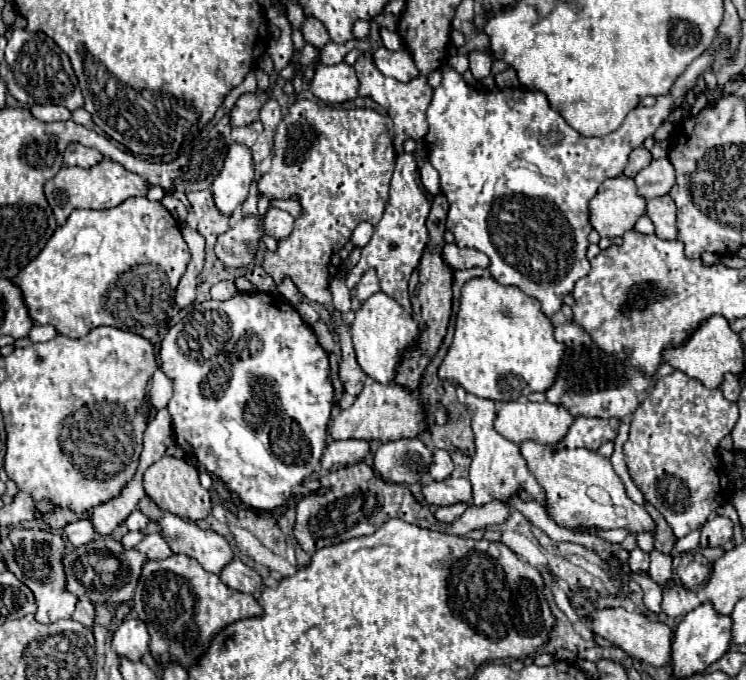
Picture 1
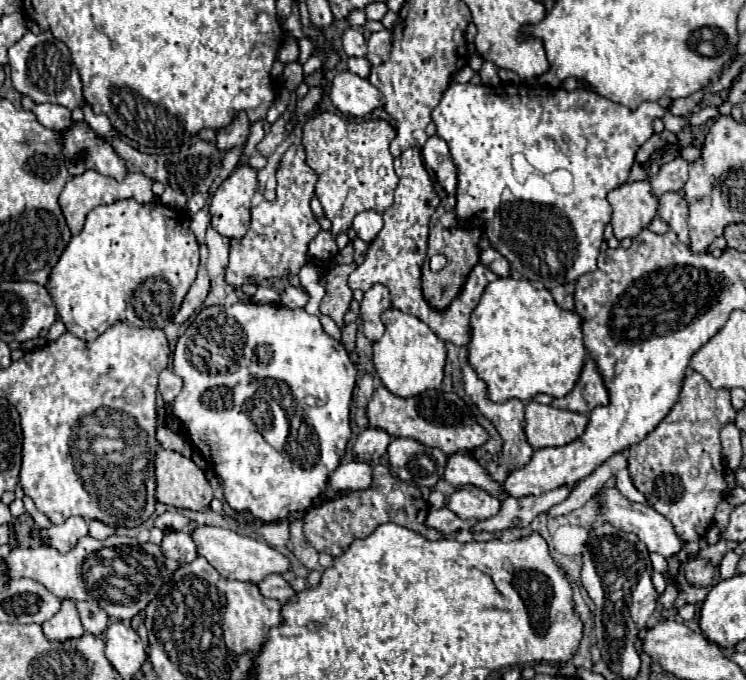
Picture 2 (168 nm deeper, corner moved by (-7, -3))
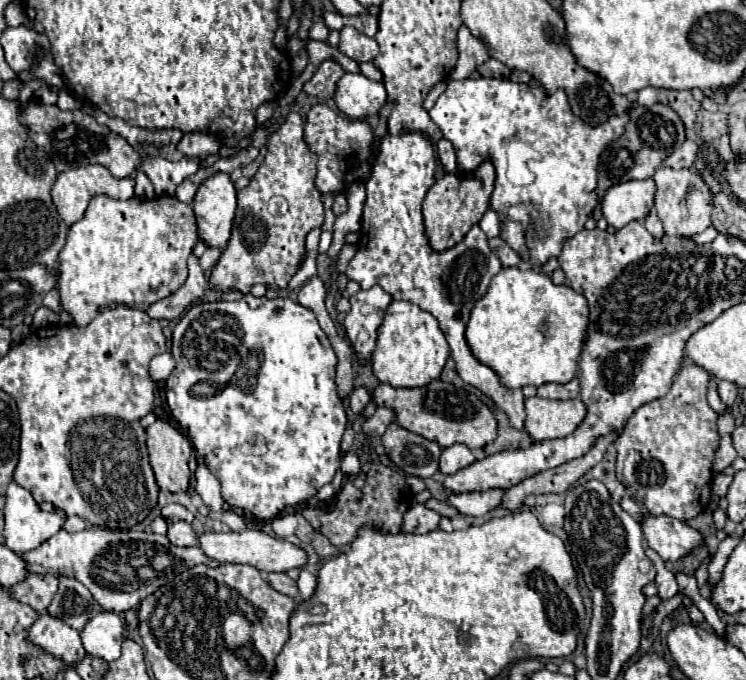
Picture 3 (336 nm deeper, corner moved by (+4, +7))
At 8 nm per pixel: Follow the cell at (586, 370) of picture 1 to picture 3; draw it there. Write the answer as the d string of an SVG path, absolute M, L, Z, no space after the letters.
M573 378L567 384L543 384L537 388L537 396L549 398L549 400L571 400L577 398L581 392L579 378Z

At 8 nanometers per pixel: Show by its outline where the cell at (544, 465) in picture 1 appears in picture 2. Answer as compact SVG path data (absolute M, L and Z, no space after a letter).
M616 488L606 490L606 496L600 500L600 516L602 516L602 520L610 522L612 526L616 526L624 532L634 532L648 546L650 552L658 552L664 558L678 554L684 546L682 538L676 534L676 530L674 530L672 522L668 522L668 518L664 518L662 514L658 514L656 510L652 510L646 504L632 504Z

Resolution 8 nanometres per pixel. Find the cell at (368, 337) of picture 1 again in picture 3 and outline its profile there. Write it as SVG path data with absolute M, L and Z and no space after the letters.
M391 302L385 310L383 324L377 330L377 346L371 354L373 374L383 382L397 388L417 388L439 378L449 356L449 344L439 330L437 320L409 302Z

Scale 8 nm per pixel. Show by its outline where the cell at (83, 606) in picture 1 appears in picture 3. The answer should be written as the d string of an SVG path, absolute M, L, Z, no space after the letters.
M59 578L59 592L49 604L47 612L51 616L61 618L65 624L69 624L75 630L81 630L91 614L93 614L95 600L89 596L89 590L83 584L77 584L77 580Z

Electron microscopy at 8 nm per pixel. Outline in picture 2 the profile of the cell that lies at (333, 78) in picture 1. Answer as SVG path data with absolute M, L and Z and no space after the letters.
M338 72L330 86L332 104L346 116L368 116L382 106L382 94L370 80L352 72Z

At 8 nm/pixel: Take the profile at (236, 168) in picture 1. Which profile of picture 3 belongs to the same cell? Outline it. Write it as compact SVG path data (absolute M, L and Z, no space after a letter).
M215 172L197 190L193 200L199 238L213 248L223 250L233 228L237 210L237 190L229 174Z

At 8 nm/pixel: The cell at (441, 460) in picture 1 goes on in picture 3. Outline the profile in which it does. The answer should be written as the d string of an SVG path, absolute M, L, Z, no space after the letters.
M453 444L453 446L443 450L441 462L439 462L439 470L445 476L449 476L449 474L455 474L461 468L471 466L473 462L475 462L475 456L473 456L473 452L465 444Z

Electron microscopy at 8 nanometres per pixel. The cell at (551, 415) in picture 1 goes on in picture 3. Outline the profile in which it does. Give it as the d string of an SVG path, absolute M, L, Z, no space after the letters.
M539 396L525 398L525 430L535 442L569 436L585 418L585 404L573 400L545 400Z

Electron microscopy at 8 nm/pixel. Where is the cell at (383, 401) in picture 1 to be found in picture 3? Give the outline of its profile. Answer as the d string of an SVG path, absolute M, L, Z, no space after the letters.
M433 380L421 388L395 388L389 384L379 384L373 392L373 402L377 406L391 408L395 412L395 422L401 428L427 440L435 440L441 448L465 444L475 450L493 442L497 436L497 422L493 412L475 394L469 394L463 388L455 388L453 384L441 380Z

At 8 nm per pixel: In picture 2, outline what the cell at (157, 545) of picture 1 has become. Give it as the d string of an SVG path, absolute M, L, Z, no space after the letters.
M184 530L182 532L166 532L166 536L162 540L162 552L168 558L182 560L184 564L192 562L198 556L198 550L196 550L196 544L192 540L192 534L184 532Z

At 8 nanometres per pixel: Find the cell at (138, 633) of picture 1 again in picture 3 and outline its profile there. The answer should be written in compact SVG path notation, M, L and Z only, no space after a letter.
M99 612L87 622L81 632L83 648L87 654L95 650L95 654L107 662L117 660L121 656L121 644L125 640L123 632L125 626L115 612Z

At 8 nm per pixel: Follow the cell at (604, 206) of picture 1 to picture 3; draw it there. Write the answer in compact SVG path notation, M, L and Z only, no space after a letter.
M653 178L645 180L629 180L607 188L601 198L603 218L613 228L623 228L631 220L643 220L653 208Z

